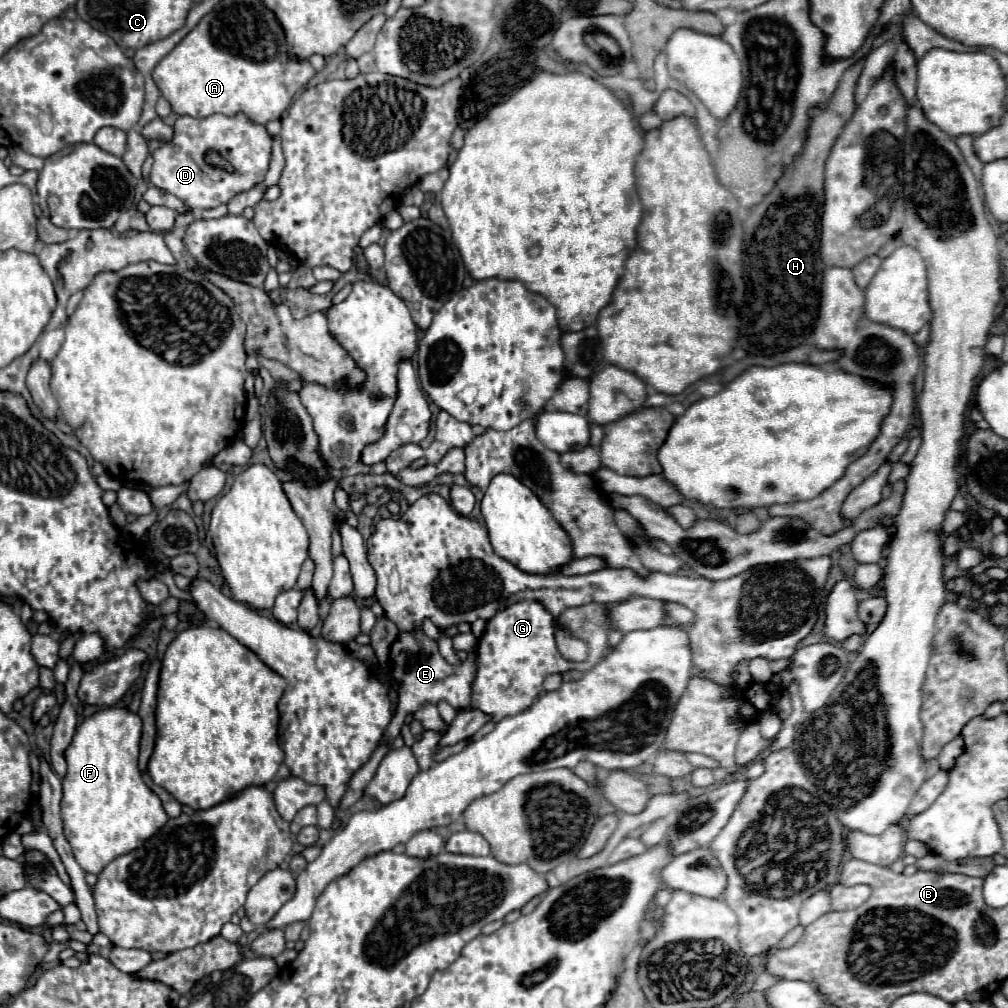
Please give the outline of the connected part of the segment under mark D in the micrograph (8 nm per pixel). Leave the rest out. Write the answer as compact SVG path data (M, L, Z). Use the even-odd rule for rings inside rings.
M215 114L209 118L191 118L191 116L179 116L173 124L173 138L165 144L161 144L151 156L153 156L153 166L151 166L151 184L181 198L189 208L193 210L209 210L209 208L217 208L221 204L227 204L233 196L237 196L239 192L251 190L255 184L261 184L267 170L269 170L269 162L271 162L271 142L273 138L269 136L267 128L261 124L251 124L251 120L247 120L247 116L223 116L223 114ZM207 152L219 152L219 156L223 156L223 160L227 160L233 170L227 172L225 168L213 166L205 162Z

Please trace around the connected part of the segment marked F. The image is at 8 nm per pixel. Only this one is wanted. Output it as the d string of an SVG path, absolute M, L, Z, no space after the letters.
M103 708L93 716L85 718L73 736L71 746L65 752L67 774L63 776L63 800L61 800L61 820L63 834L71 844L77 864L89 872L99 874L113 858L123 856L135 848L141 848L167 820L161 800L141 778L137 768L139 758L139 740L141 740L141 718L131 714L127 708Z

